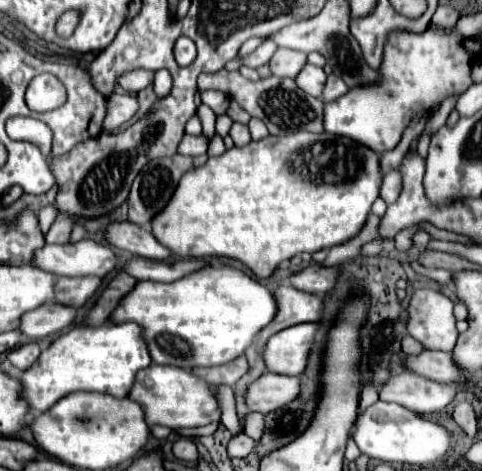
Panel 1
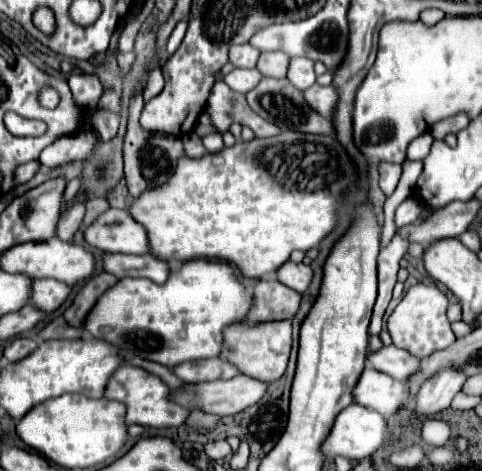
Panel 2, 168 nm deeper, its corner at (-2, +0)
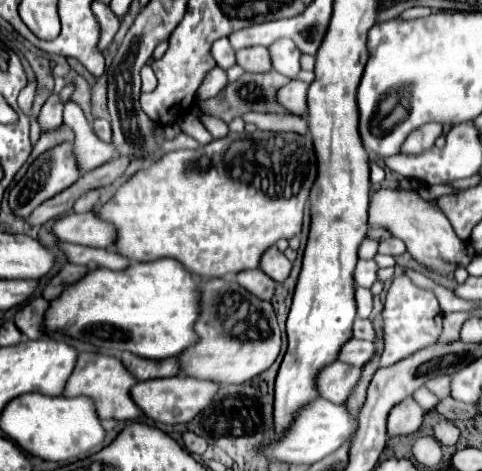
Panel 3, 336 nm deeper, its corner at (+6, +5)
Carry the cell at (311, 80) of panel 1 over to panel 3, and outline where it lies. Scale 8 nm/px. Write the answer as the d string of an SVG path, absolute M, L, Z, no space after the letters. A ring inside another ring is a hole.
M284 38L280 42L274 42L270 48L270 56L272 56L272 66L288 76L288 78L296 78L298 72L302 70L300 68L300 50L294 46L292 40Z

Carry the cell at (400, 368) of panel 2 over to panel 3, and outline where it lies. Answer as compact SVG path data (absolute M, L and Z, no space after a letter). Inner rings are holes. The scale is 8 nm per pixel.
M352 338L350 342L344 344L344 350L340 354L340 360L352 366L366 366L368 362L372 362L376 356L376 344L374 342L366 342L366 340L356 340Z

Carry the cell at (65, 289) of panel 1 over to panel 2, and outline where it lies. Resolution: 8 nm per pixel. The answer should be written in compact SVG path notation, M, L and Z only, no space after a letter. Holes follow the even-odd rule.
M34 279L32 281L32 305L40 311L56 311L68 297L70 287L56 279Z

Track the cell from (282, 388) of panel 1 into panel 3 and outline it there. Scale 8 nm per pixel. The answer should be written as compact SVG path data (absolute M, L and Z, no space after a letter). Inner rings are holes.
M180 374L176 378L156 378L156 380L138 382L132 388L132 400L138 402L138 406L144 410L144 414L150 416L152 420L162 422L162 424L180 424L180 422L190 422L198 412L202 412L206 406L210 406L210 402L214 400L214 396L218 394L220 388L222 388L222 384L218 384L218 382Z

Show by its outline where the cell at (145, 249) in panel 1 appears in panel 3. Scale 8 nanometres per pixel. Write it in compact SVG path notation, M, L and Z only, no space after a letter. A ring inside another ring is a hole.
M96 210L84 214L66 214L54 224L54 234L62 242L82 244L92 248L110 248L116 244L116 226L102 220Z

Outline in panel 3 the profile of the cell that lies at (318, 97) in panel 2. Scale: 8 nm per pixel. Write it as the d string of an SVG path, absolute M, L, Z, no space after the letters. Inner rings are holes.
M290 80L286 86L280 88L280 104L294 114L306 114L308 112L308 104L306 104L308 88L310 84L302 80Z

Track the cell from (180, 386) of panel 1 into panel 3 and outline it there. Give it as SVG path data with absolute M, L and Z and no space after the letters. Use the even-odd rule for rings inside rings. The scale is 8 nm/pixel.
M80 352L80 362L76 364L76 370L72 372L72 378L68 380L68 390L64 392L66 396L92 396L96 398L96 410L102 420L114 418L114 420L136 420L144 412L132 402L130 388L138 380L126 370L126 366L108 354L100 352Z

